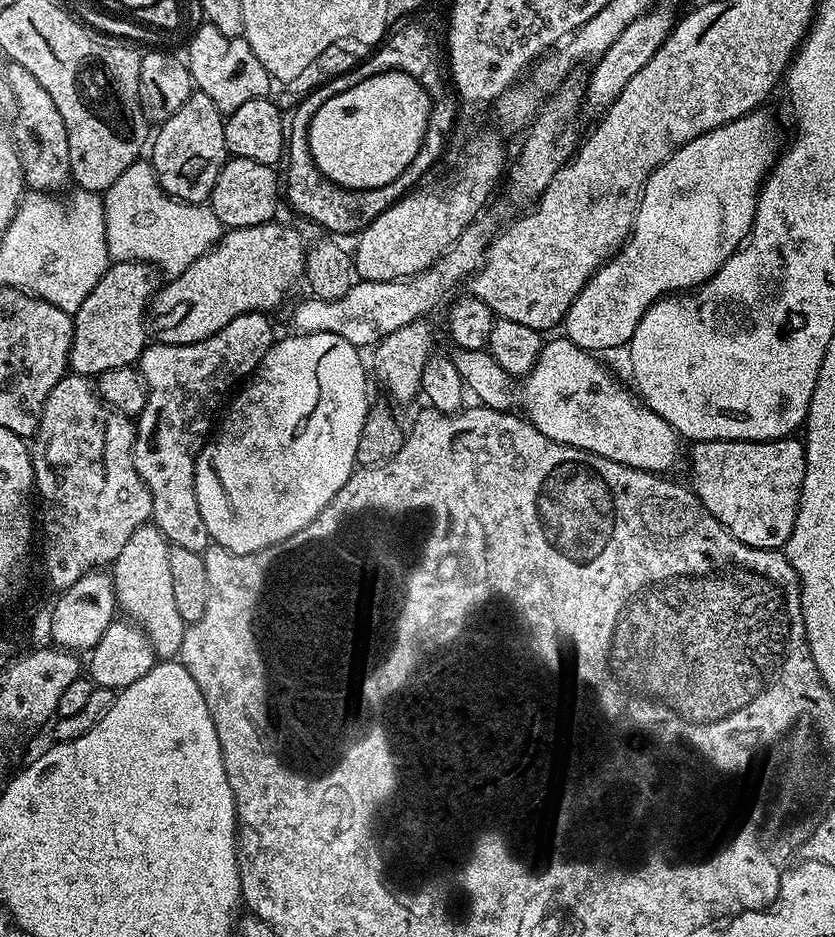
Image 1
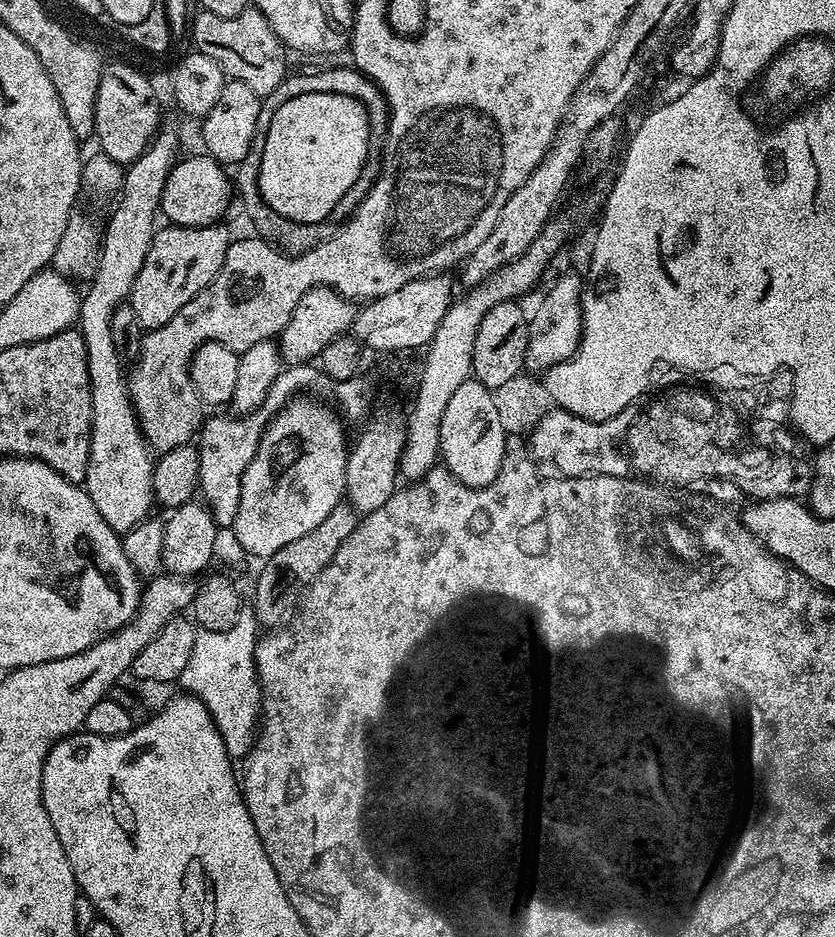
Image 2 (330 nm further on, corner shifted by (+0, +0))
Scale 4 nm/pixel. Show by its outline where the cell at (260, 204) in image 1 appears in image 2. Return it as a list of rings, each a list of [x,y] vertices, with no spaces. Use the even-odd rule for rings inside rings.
[[[207,154],[188,156],[177,159],[172,173],[166,178],[164,193],[160,199],[160,212],[169,225],[182,228],[205,228],[207,224],[215,224],[220,215],[234,200],[234,184],[226,173],[225,165],[219,164]]]

